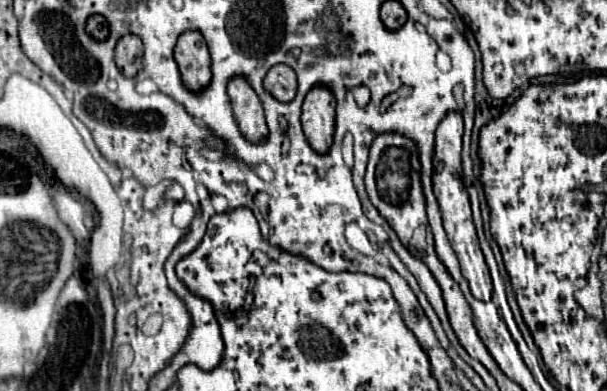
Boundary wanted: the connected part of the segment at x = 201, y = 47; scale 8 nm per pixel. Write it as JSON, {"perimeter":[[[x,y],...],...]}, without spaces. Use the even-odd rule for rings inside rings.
{"perimeter":[[[195,30],[183,32],[177,40],[173,58],[181,70],[185,86],[189,90],[199,90],[209,84],[211,58],[209,58],[209,50],[207,50],[207,44],[205,44],[201,32],[195,32]]]}

